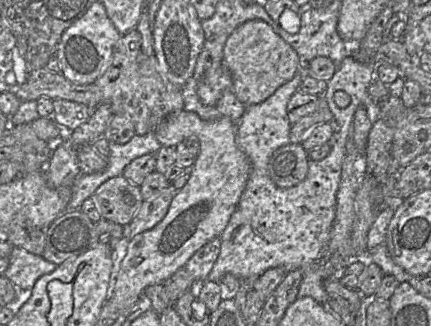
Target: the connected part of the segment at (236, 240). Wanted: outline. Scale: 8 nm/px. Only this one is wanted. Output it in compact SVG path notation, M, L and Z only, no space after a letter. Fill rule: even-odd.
M347 56L337 65L337 70L327 82L327 89L323 93L333 114L333 120L329 122L334 128L333 136L328 141L331 145L330 153L319 161L309 159L306 178L291 188L280 188L274 183L270 176L270 160L277 149L290 143L292 124L287 114L287 105L292 95L299 89L302 78L308 73L301 71L299 66L294 77L280 86L270 97L261 103L246 106L244 114L237 125L236 141L239 148L249 159L251 170L239 203L220 235L220 254L206 280L220 282L221 278L227 273L231 273L238 278L260 276L274 267L282 267L287 272L299 269L303 272L303 279L298 297L308 296L320 304L328 304L330 297L324 288L324 281L334 274L335 268L329 261L330 252L327 244L336 215L336 195L341 179L347 136L353 123L355 112L360 105L365 106L372 124L382 117L382 112L377 104L379 99L372 98L368 93L368 86L373 81L374 70L374 64L358 62L353 56ZM338 90L345 91L351 98L350 104L345 108L340 108L334 100L334 93ZM324 247L325 255L319 258L319 254Z

